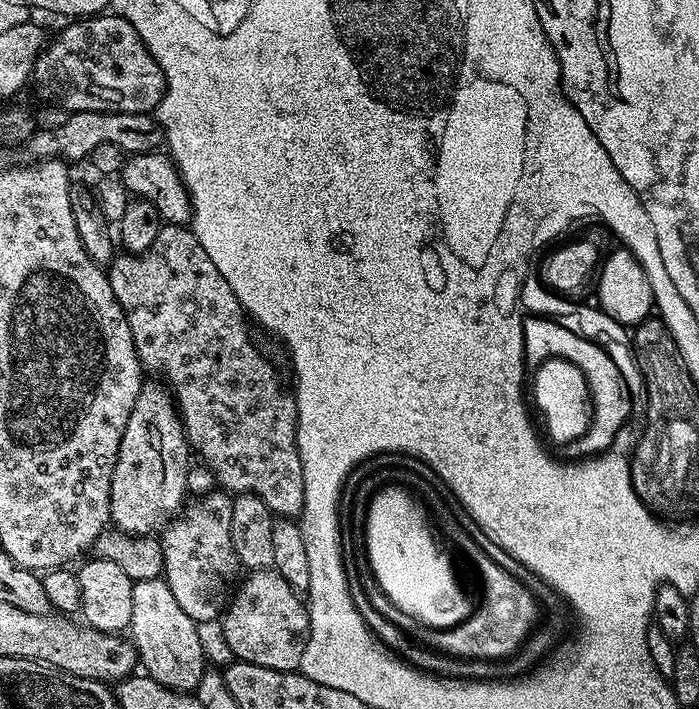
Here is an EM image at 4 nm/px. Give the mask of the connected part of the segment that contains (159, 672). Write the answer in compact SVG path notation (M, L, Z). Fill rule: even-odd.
M137 580L132 589L134 614L130 614L130 639L143 671L176 692L195 693L206 671L206 657L202 642L198 642L196 621L178 606L167 580Z

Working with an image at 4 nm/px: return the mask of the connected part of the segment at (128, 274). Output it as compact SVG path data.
M164 224L158 238L154 238L154 246L139 254L120 254L113 259L107 269L110 290L114 290L114 298L118 298L118 306L126 314L126 322L130 326L130 334L134 338L136 353L140 359L140 367L145 373L161 372L165 376L167 387L170 389L177 408L180 410L180 420L184 423L184 434L188 437L188 446L196 452L216 471L216 480L221 489L229 494L253 492L268 509L280 518L296 518L304 508L304 479L302 478L302 460L296 445L296 398L295 395L284 393L280 380L276 377L276 368L256 349L252 336L248 333L249 317L244 307L238 302L234 290L230 290L230 282L218 274L218 266L210 262L210 254L202 250L202 242L192 233L191 227L183 224Z

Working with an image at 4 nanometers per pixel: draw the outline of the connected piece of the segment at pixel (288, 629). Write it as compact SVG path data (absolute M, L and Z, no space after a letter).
M252 570L243 580L222 617L226 642L230 642L233 657L279 672L299 669L302 650L308 645L308 609L301 593L274 570Z

